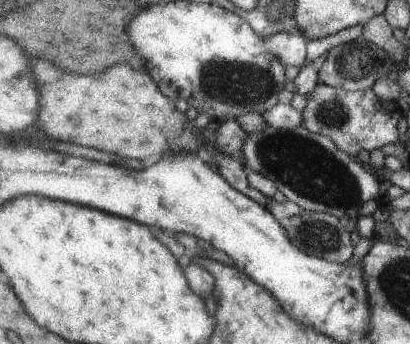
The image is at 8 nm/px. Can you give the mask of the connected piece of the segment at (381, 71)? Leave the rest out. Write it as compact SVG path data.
M364 36L336 46L328 51L326 55L328 55L327 60L319 71L319 83L344 88L351 92L372 88L382 75L386 75L392 69L390 53L386 49L378 47L376 43L368 41Z

